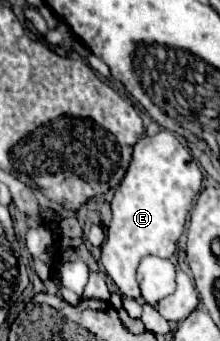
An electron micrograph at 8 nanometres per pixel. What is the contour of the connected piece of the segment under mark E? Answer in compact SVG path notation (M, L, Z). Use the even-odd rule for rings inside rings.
M161 130L157 136L143 136L133 150L129 170L115 190L111 200L111 226L101 244L101 264L111 280L127 298L139 298L135 272L143 256L155 254L171 258L177 250L177 240L185 230L185 222L193 198L203 188L203 172L191 152L175 138L173 132Z

